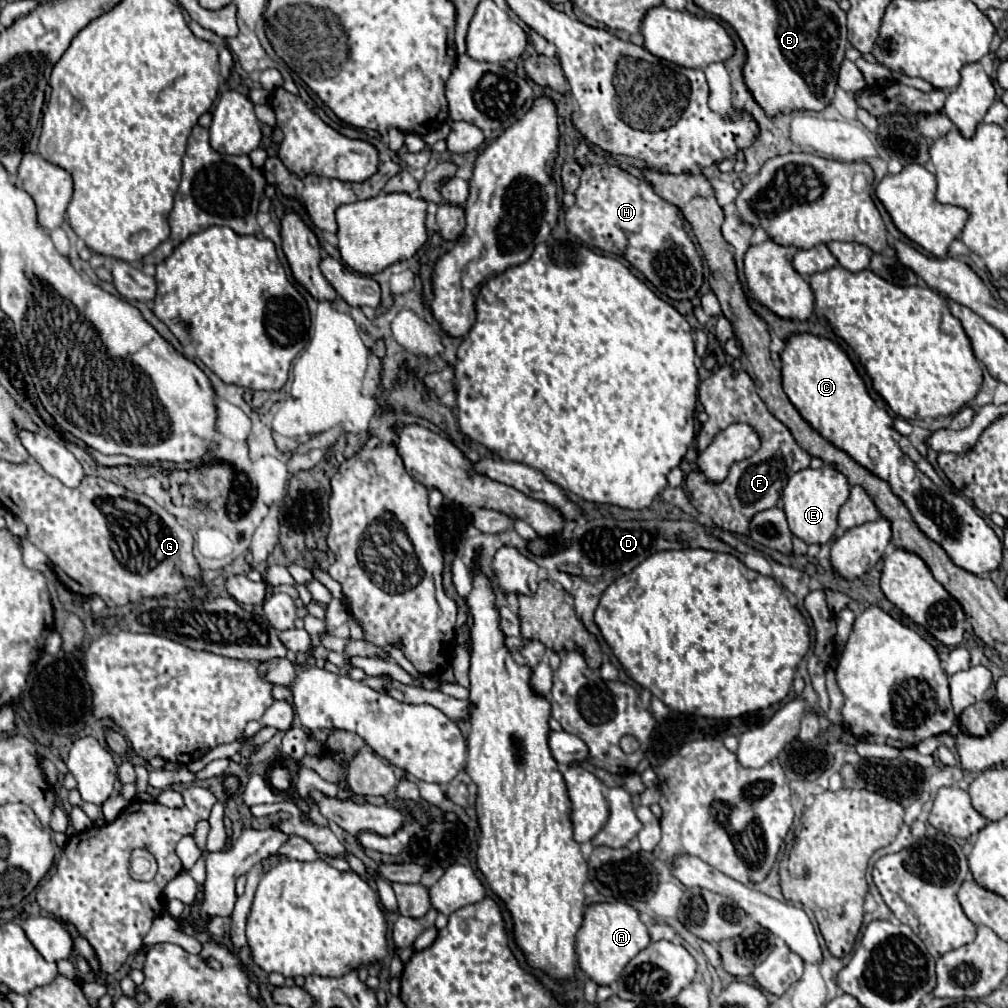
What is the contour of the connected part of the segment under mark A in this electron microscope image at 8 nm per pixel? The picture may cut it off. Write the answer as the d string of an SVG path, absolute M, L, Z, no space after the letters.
M597 903L587 907L583 927L577 933L577 957L581 971L593 979L597 985L613 985L623 967L647 947L649 933L647 927L641 923L639 913L627 903Z

